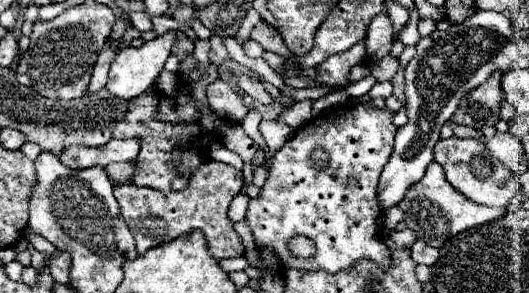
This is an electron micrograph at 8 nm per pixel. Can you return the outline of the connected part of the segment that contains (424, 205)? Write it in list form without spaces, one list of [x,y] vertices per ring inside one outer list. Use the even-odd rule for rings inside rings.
[[[433,162],[427,168],[427,174],[425,174],[425,178],[421,182],[417,182],[413,188],[407,190],[403,202],[399,202],[399,208],[405,214],[407,228],[411,228],[417,234],[417,238],[421,238],[421,240],[433,240],[435,238],[437,242],[429,242],[435,248],[441,248],[447,238],[451,238],[451,236],[455,236],[455,234],[459,234],[463,230],[487,224],[491,220],[503,218],[507,214],[507,208],[481,206],[481,204],[475,204],[469,198],[465,198],[461,192],[457,192],[447,182],[445,170],[437,162]]]

